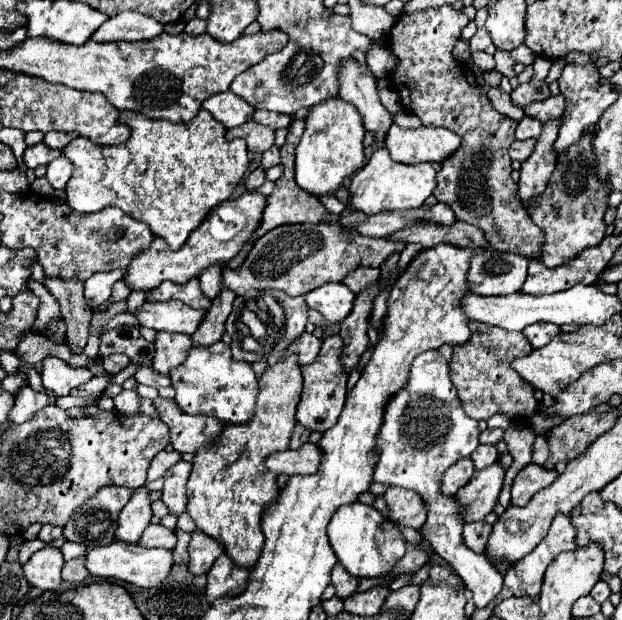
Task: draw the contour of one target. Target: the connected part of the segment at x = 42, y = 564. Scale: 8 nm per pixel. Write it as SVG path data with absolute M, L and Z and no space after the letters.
M46 546L46 548L38 550L24 564L24 574L32 586L42 588L42 590L56 590L62 582L62 578L60 578L62 566L64 566L62 552L54 546Z

